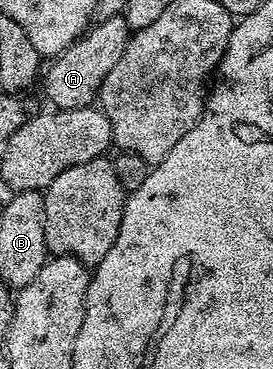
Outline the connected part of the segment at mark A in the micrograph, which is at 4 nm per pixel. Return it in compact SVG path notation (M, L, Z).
M114 16L96 23L63 54L54 57L46 74L45 92L56 109L77 109L88 107L97 97L105 78L125 54L130 40L131 29L123 16Z

